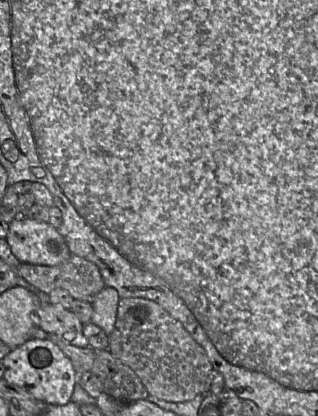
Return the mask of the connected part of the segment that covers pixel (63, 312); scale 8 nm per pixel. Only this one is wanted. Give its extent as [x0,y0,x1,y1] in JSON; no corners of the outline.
[34,298,89,348]

